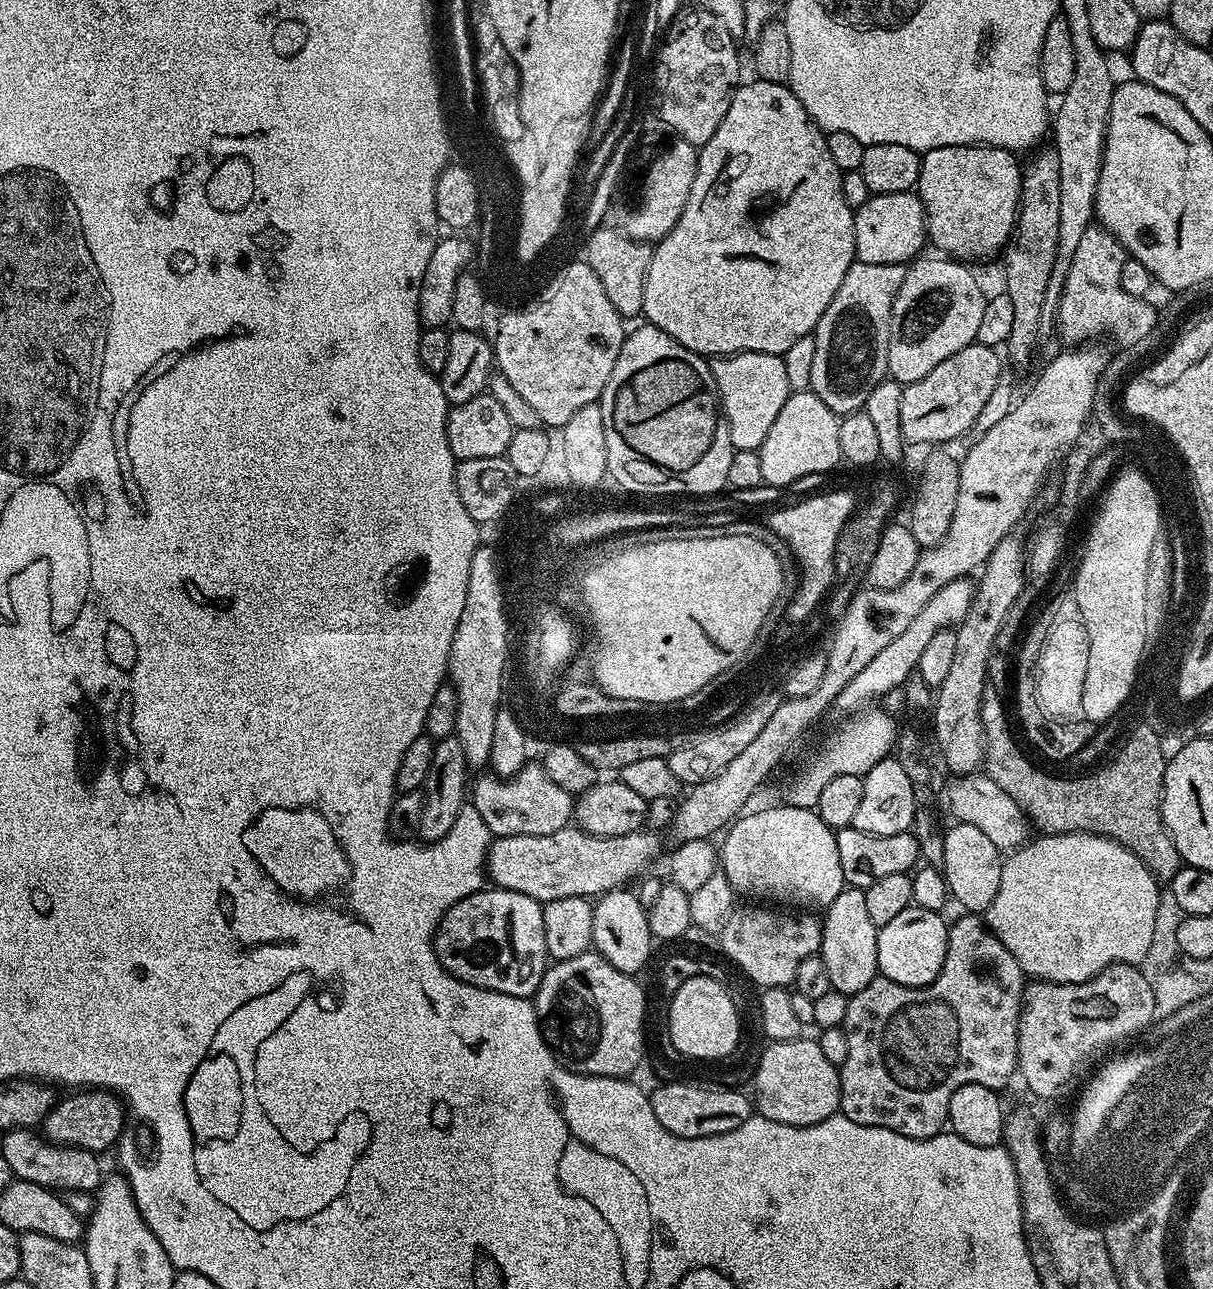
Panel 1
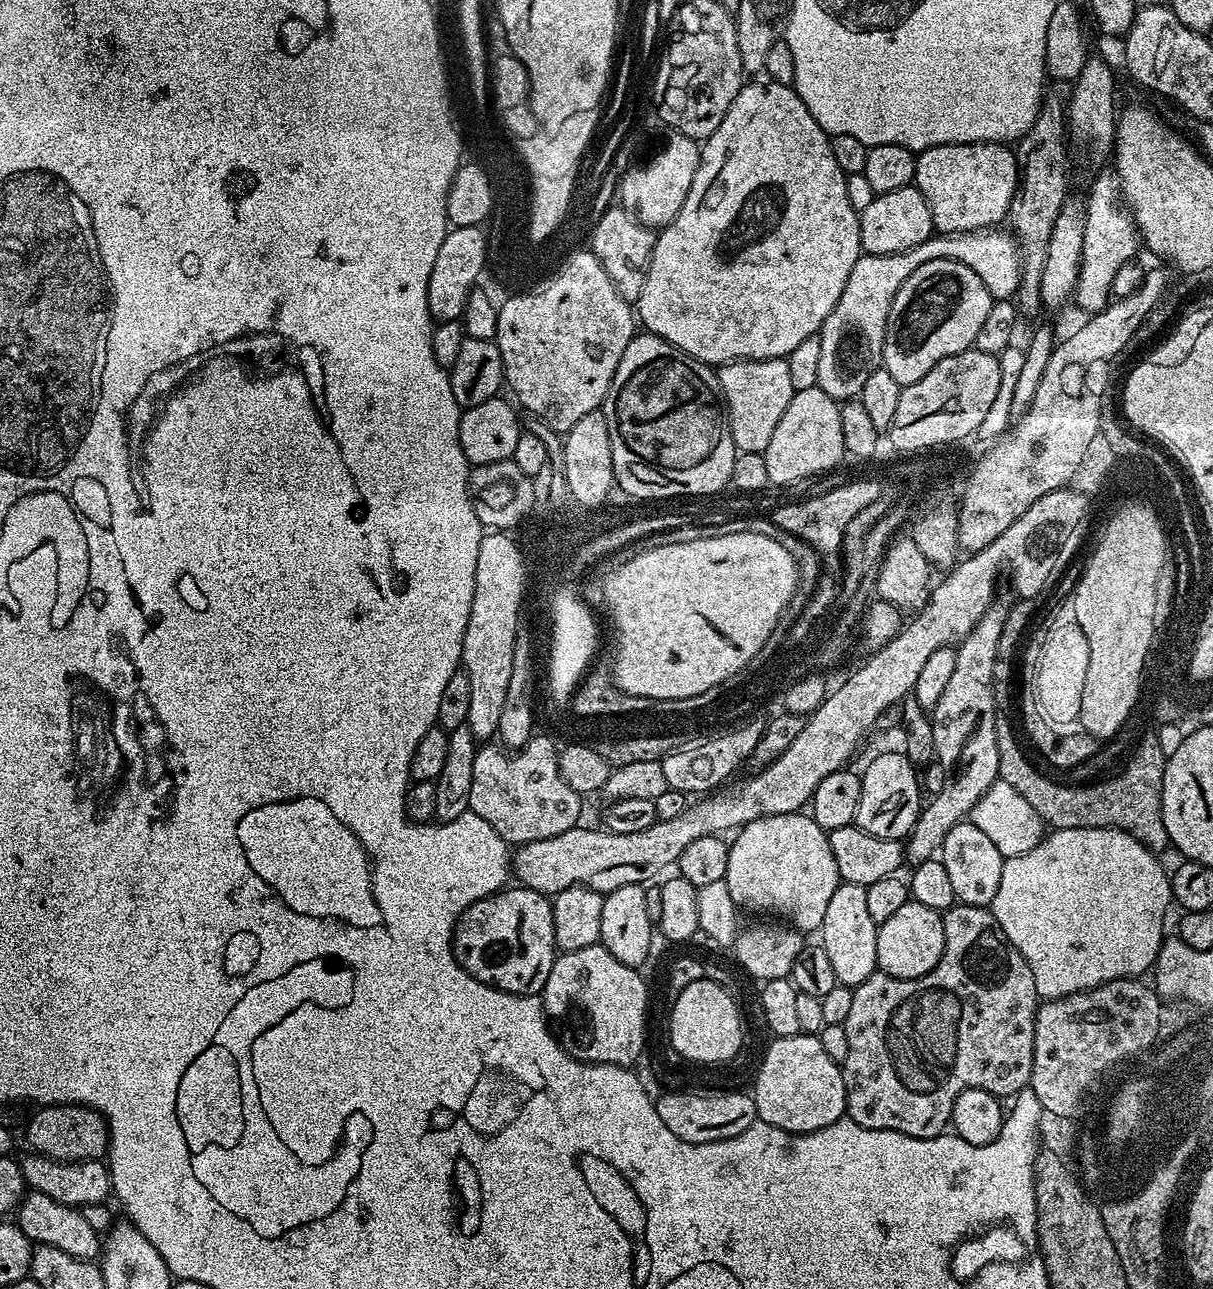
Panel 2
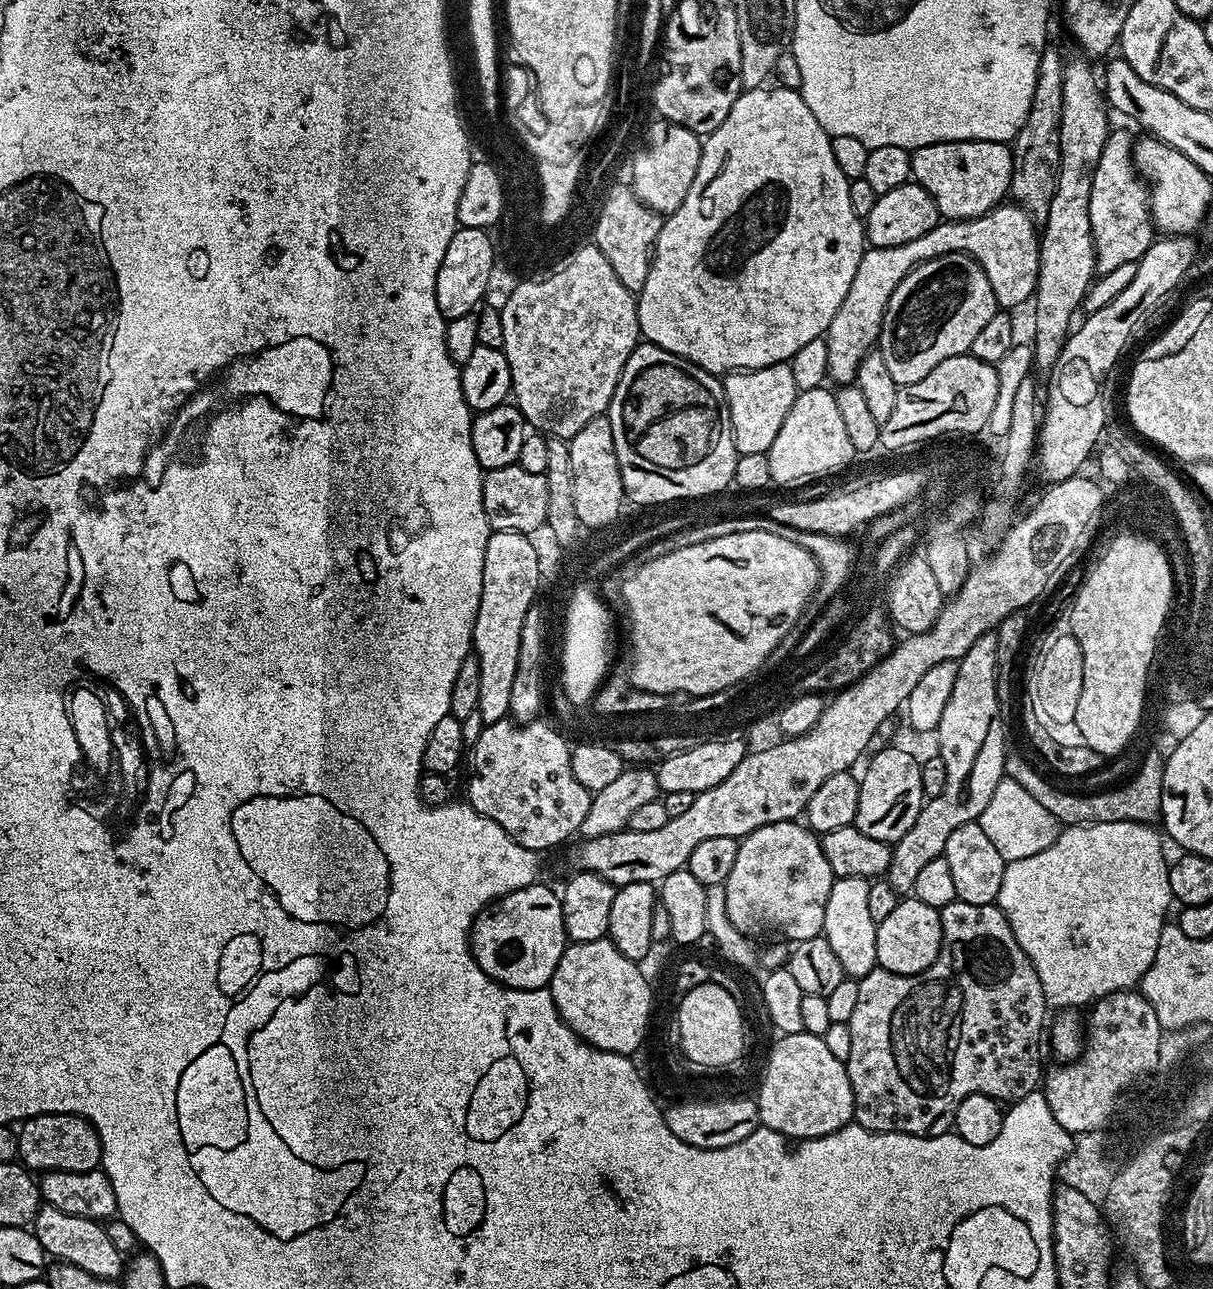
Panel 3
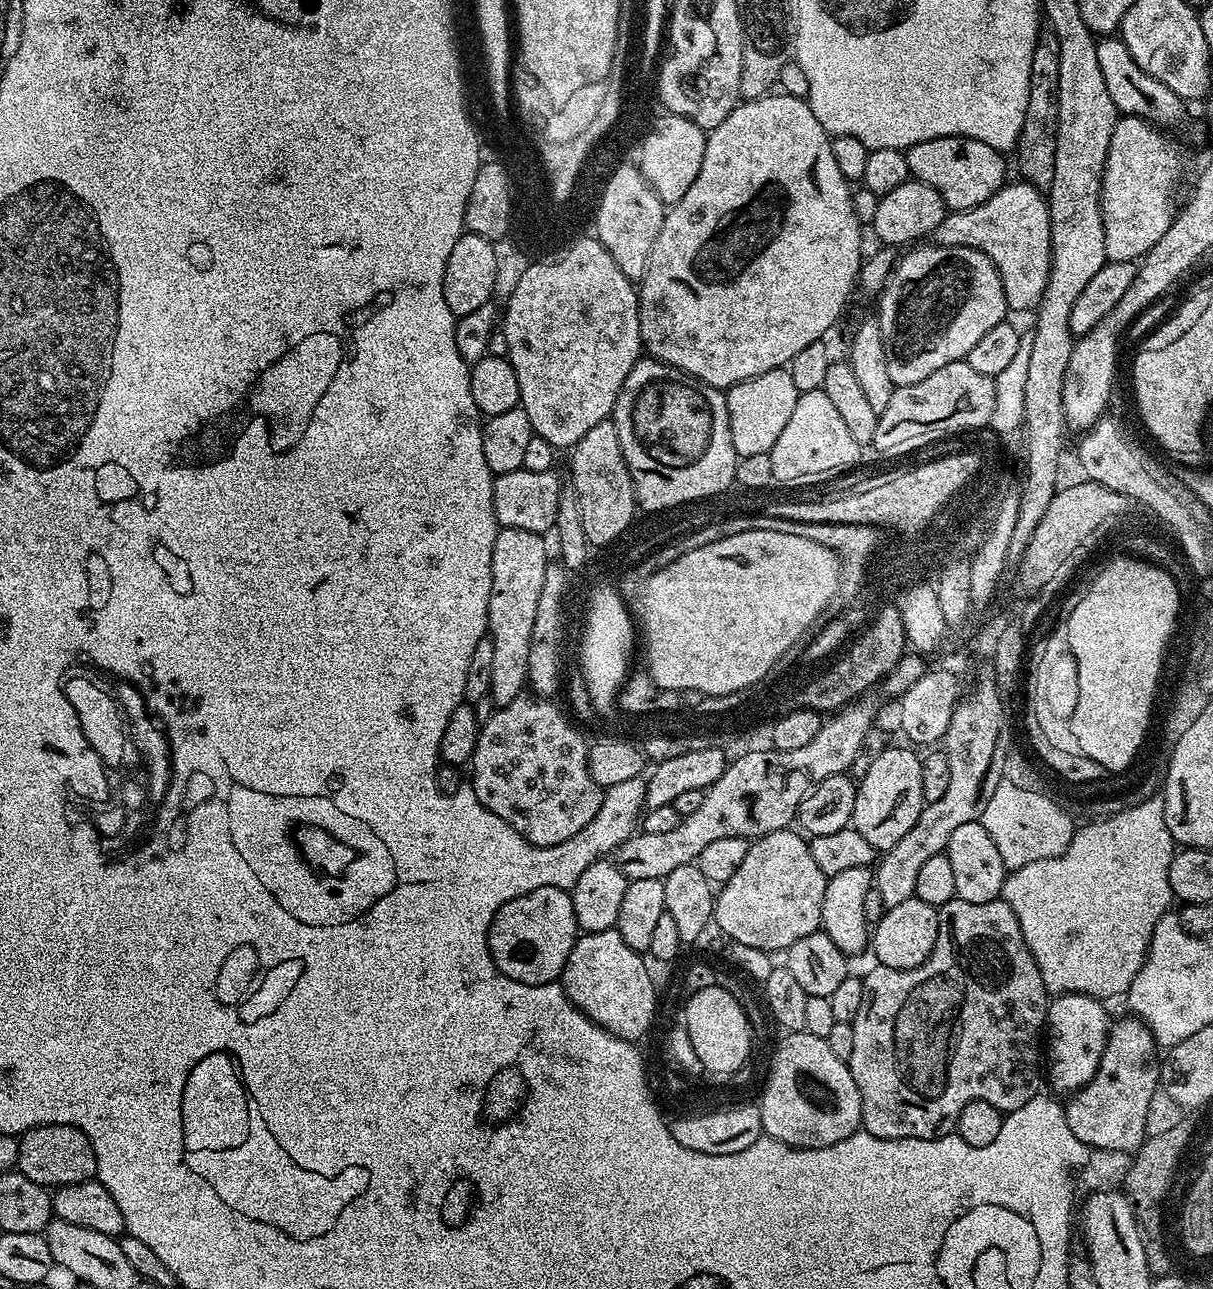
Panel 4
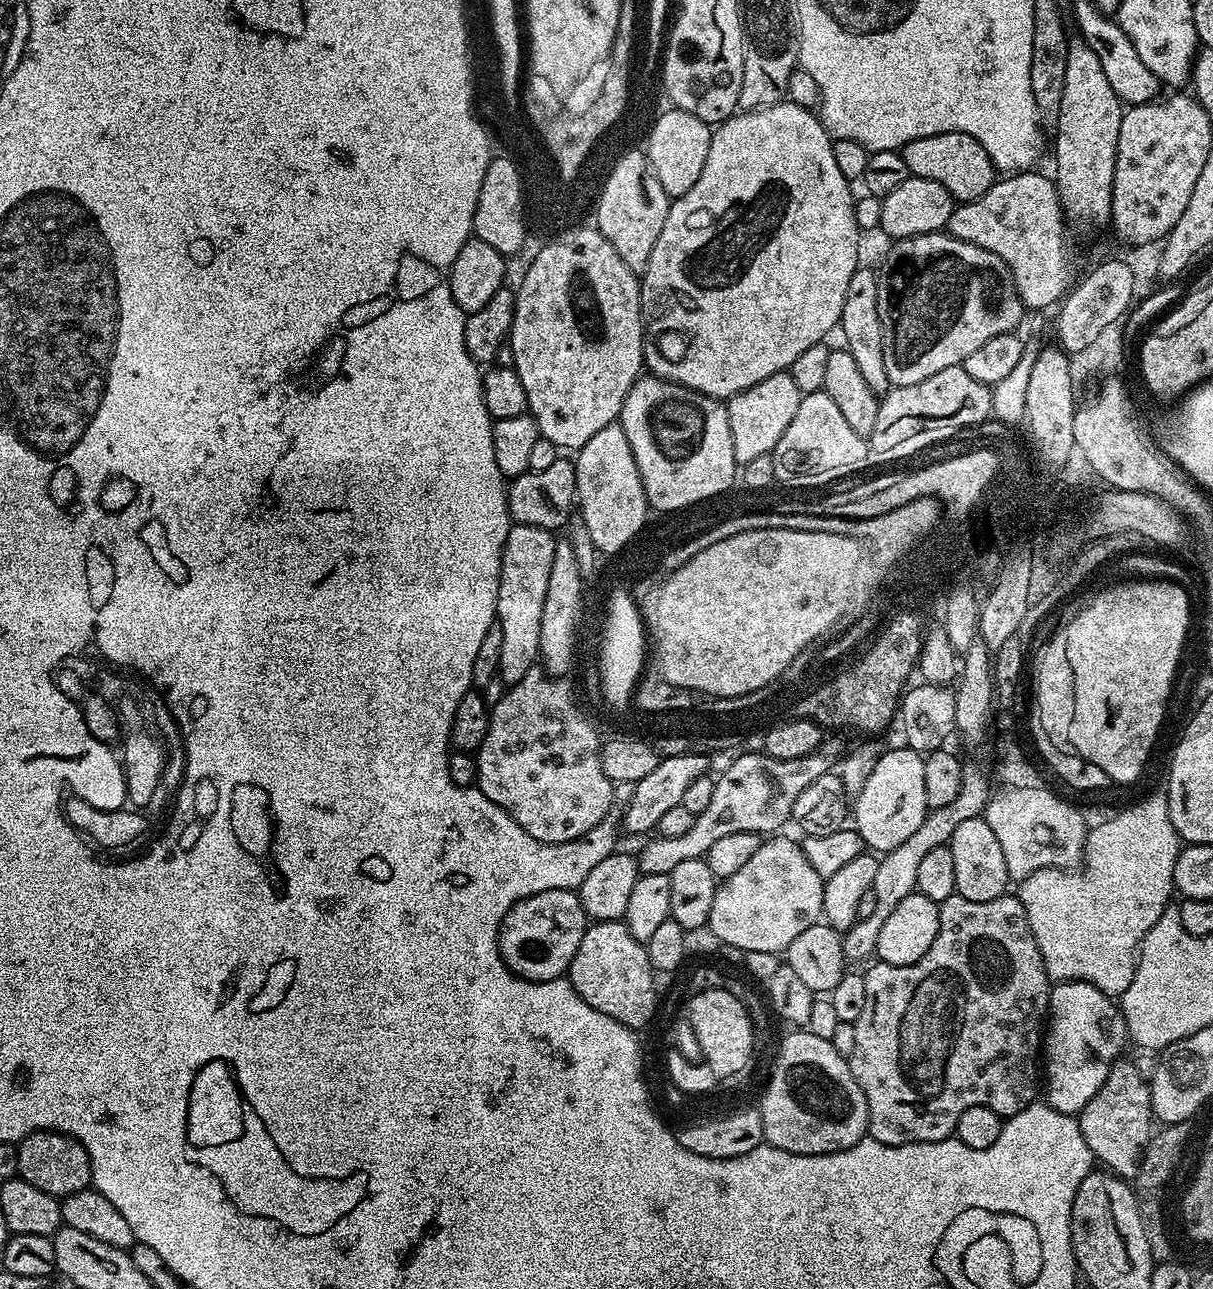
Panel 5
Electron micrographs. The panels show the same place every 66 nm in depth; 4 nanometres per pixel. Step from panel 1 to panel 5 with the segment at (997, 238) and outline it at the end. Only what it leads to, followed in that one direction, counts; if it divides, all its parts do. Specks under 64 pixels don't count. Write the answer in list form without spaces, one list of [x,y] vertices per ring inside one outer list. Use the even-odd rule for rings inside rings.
[[[947,132],[930,134],[926,138],[914,138],[902,149],[902,155],[909,173],[930,182],[938,182],[950,190],[953,201],[977,200],[998,179],[996,167],[992,165],[990,154],[982,150],[982,142],[970,138],[970,134]]]

